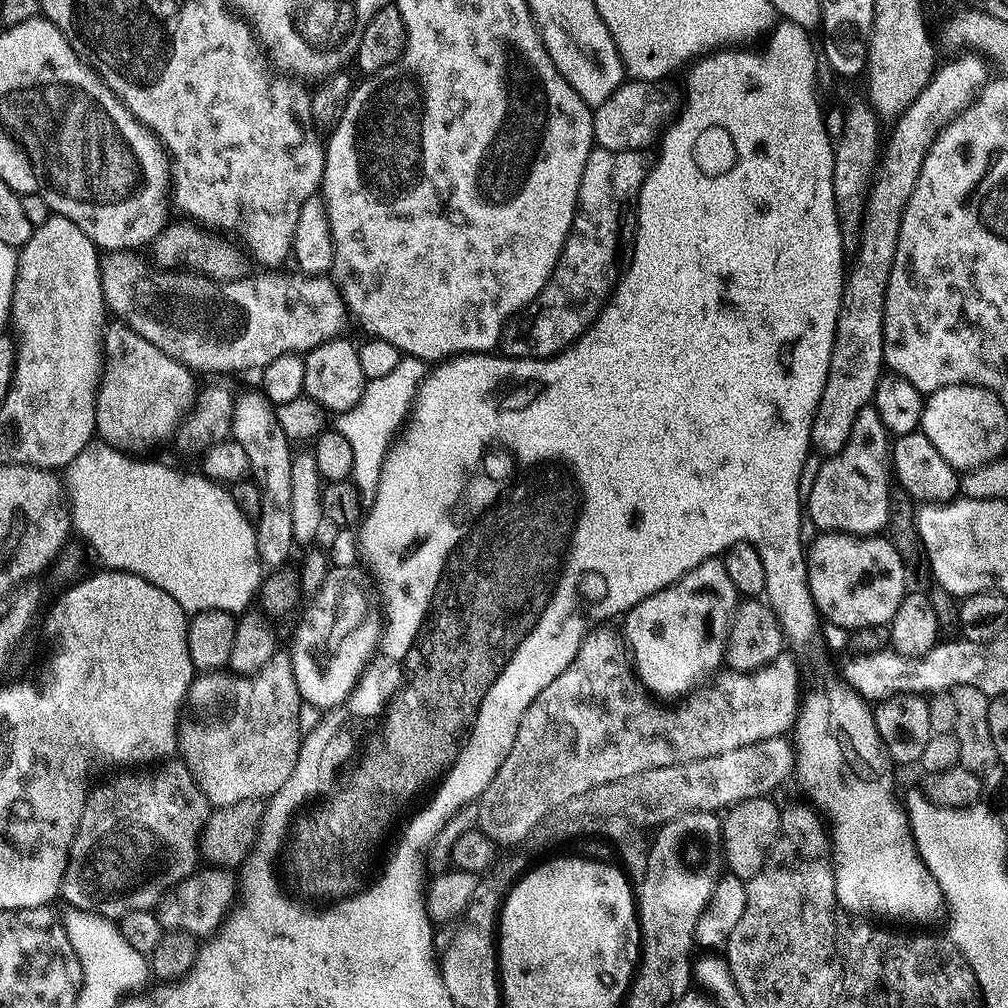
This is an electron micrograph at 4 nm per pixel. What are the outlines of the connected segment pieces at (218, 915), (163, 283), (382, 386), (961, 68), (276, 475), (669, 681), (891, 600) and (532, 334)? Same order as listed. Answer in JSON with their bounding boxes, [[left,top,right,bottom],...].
[[159,866,238,938],[100,251,346,372],[335,356,426,493],[812,54,990,457],[230,391,294,569],[622,558,737,697],[807,532,909,630],[502,147,646,358]]

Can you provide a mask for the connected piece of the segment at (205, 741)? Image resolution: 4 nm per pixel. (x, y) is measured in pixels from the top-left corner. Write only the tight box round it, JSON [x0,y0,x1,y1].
[178,650,302,808]

